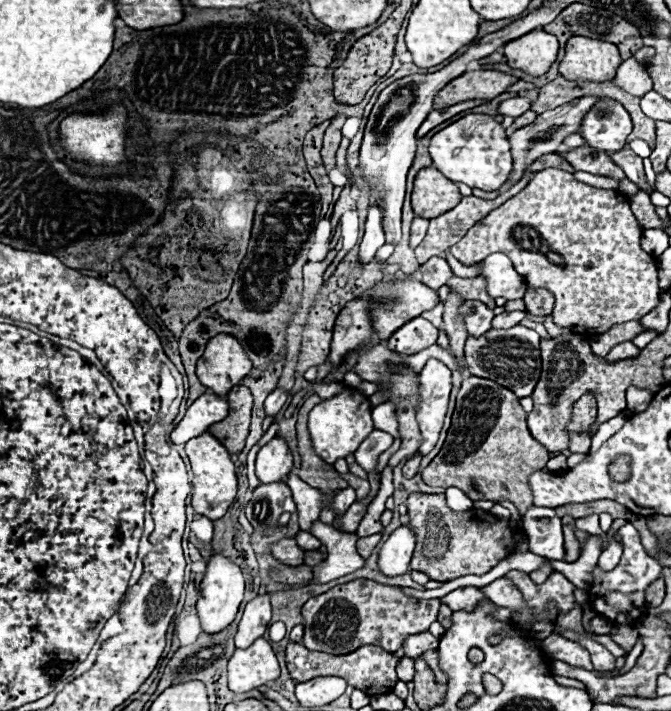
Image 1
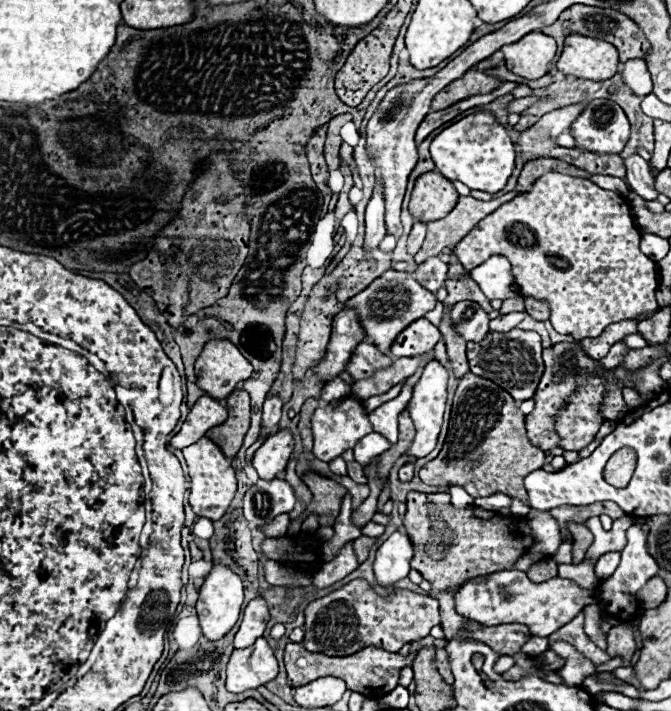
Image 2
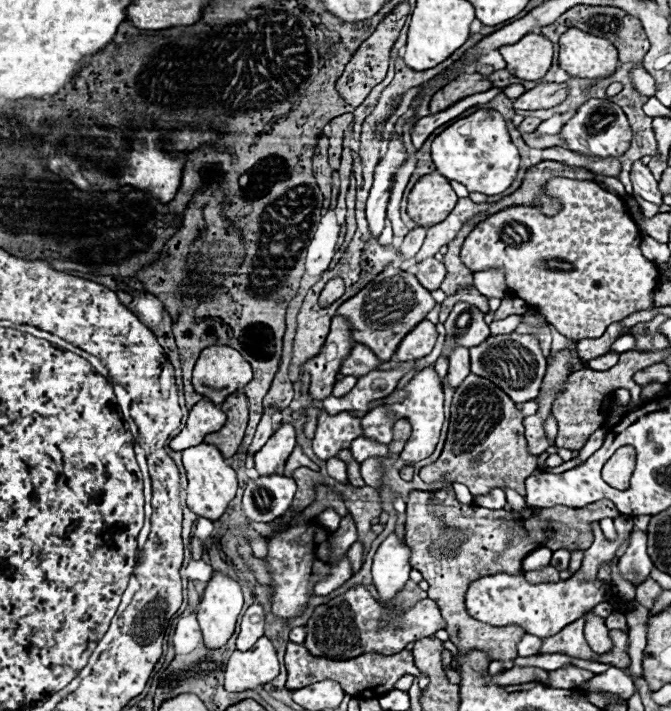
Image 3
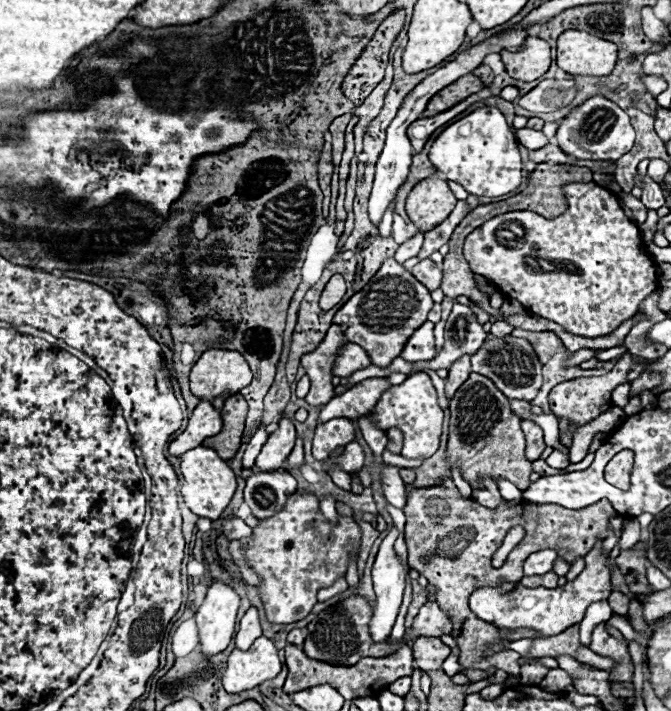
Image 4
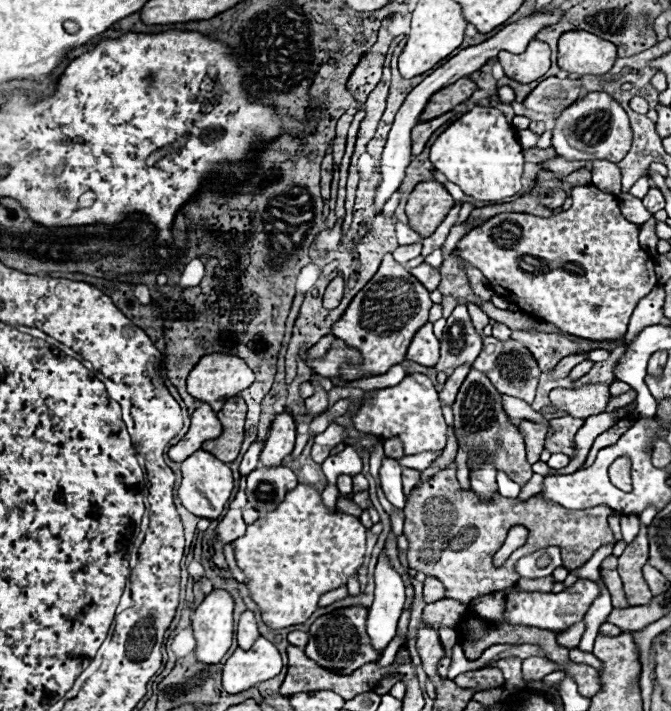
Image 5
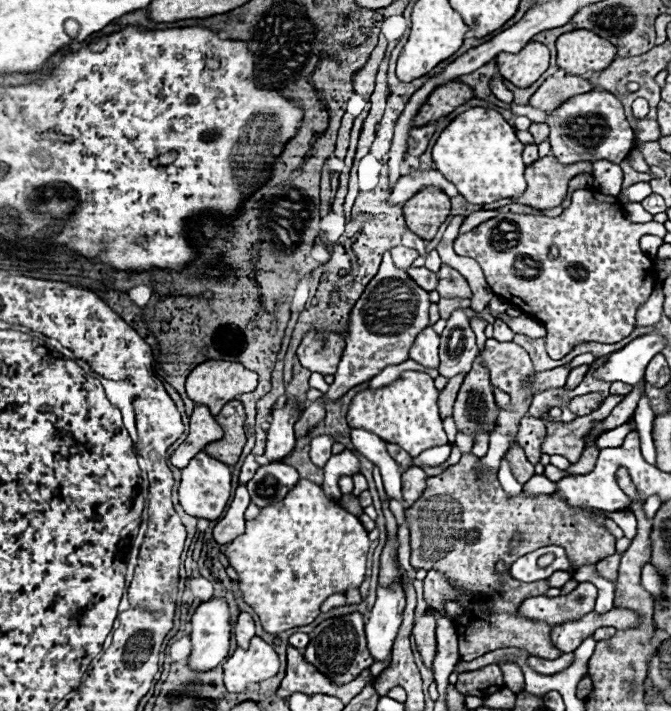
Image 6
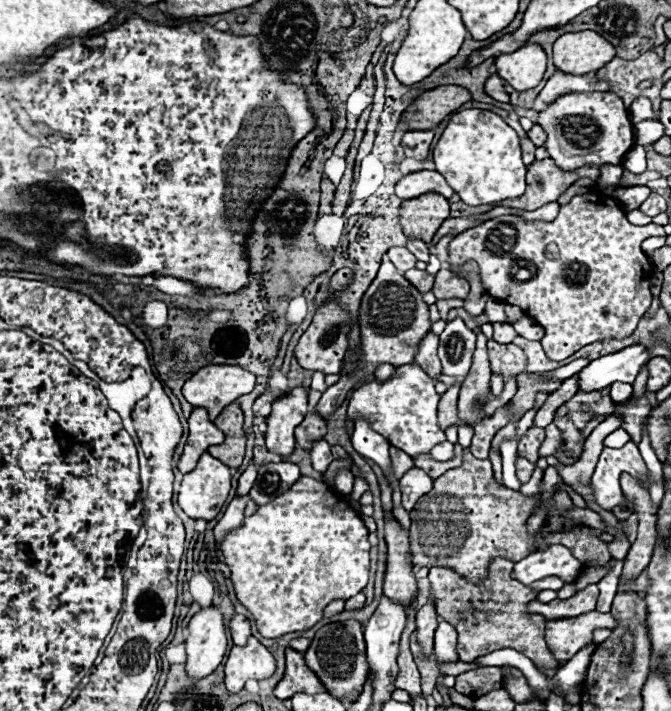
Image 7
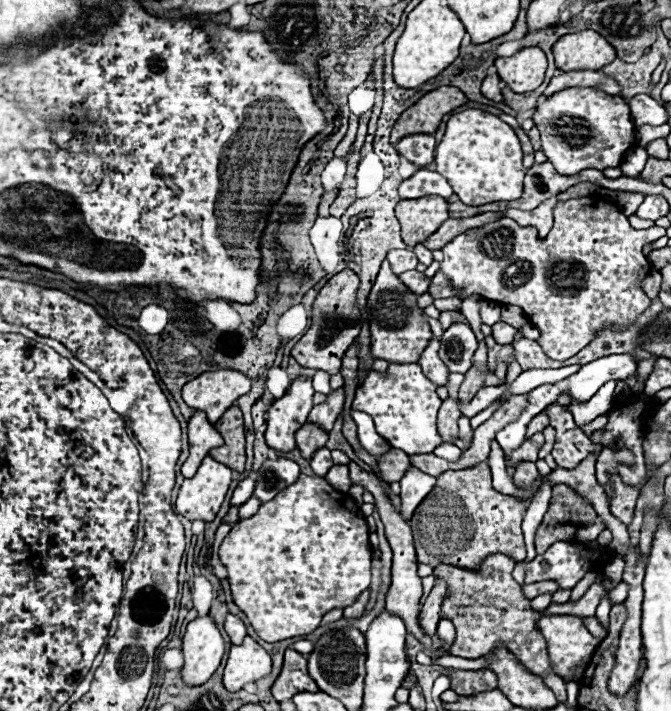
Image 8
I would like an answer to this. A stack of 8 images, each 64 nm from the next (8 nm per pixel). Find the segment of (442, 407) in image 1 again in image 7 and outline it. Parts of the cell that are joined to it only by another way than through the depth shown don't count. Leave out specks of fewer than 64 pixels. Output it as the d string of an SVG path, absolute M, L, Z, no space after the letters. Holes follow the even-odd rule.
M404 364L394 370L394 374L384 382L366 382L358 390L354 390L350 404L348 404L348 416L366 416L370 426L382 434L392 446L398 446L410 456L428 454L436 444L444 442L446 436L438 428L436 422L436 410L440 396L434 390L434 380L426 376L418 364Z

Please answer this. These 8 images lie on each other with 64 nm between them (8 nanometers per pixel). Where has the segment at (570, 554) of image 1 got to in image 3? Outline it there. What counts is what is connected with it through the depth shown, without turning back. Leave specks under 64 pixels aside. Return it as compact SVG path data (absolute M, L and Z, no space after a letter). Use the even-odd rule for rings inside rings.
M556 550L554 554L552 554L552 566L558 570L558 572L562 572L562 570L566 570L568 568L568 562L570 562L570 552L568 550Z

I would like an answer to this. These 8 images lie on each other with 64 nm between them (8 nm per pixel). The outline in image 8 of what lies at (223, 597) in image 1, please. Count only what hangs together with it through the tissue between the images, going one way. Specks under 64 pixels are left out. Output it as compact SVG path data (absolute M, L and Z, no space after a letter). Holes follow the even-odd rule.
M210 616L196 618L188 624L182 638L182 654L182 680L188 686L206 684L224 656L222 634Z

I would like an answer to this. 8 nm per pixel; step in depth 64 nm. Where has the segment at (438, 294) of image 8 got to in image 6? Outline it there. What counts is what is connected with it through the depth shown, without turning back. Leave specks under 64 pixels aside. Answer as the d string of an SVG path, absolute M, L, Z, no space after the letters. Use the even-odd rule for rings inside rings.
M442 266L438 270L438 286L436 292L440 298L470 298L468 282L450 266Z

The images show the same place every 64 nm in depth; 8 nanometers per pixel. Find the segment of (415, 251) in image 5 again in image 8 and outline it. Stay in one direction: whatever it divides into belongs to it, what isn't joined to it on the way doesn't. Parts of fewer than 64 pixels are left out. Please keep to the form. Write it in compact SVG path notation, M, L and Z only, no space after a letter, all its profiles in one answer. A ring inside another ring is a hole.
M390 250L388 262L390 262L390 268L394 274L402 274L402 272L414 270L418 264L418 258L412 250Z

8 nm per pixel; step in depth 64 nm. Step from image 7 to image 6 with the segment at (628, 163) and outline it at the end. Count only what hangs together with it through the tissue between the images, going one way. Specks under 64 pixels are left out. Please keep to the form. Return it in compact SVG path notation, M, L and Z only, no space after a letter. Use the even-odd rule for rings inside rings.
M632 150L632 152L630 152L630 166L632 166L634 170L638 170L638 172L650 172L650 167L644 162L644 156L640 154L640 150Z

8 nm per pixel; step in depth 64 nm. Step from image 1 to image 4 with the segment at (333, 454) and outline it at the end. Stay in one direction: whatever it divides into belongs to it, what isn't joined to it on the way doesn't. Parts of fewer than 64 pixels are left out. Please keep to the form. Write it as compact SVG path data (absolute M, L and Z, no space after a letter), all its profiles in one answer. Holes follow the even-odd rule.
M334 418L316 428L312 456L316 460L326 460L334 448L346 446L352 440L354 440L354 424L348 418Z

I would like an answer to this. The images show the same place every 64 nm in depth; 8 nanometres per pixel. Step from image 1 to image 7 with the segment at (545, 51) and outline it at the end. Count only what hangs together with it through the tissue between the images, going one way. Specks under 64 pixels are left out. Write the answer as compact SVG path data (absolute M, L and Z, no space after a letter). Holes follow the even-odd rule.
M528 44L512 54L498 56L496 68L498 76L514 90L532 90L542 82L546 72L546 52L538 44Z

